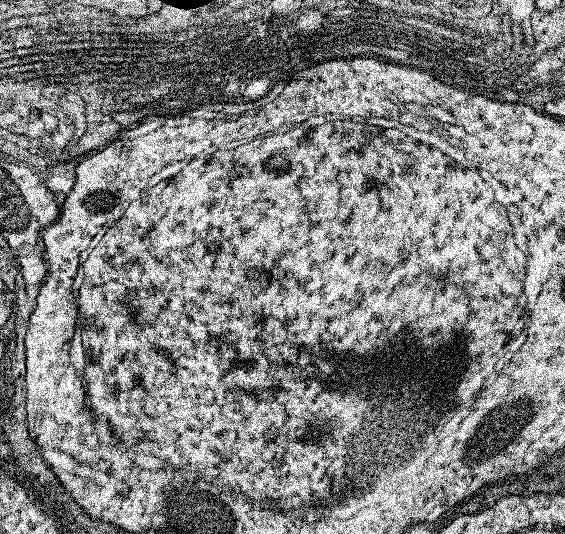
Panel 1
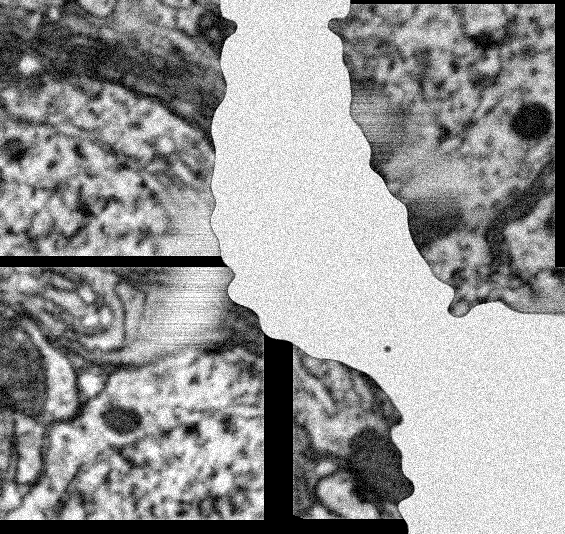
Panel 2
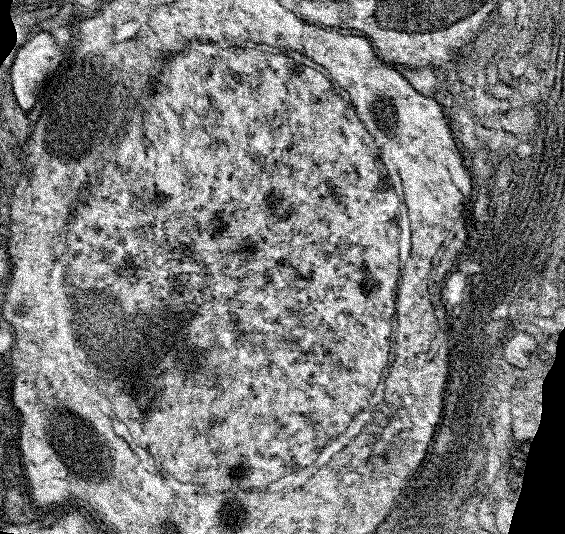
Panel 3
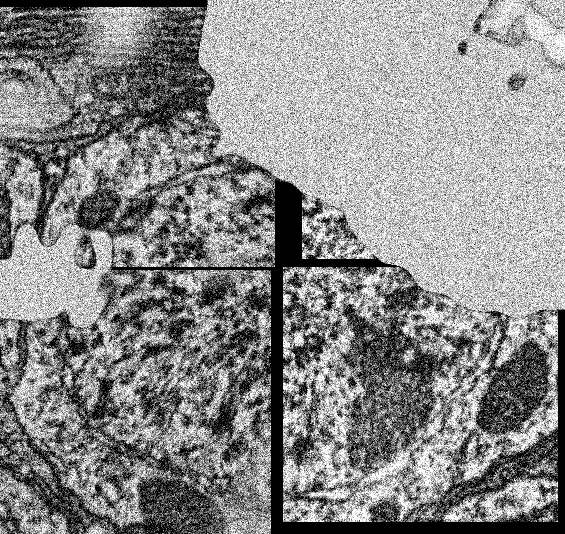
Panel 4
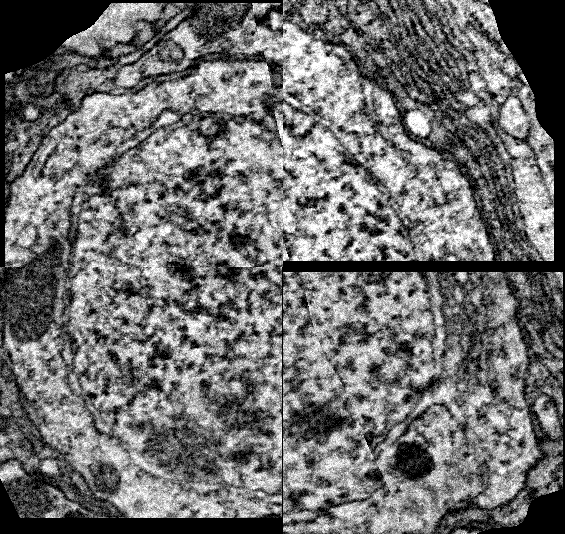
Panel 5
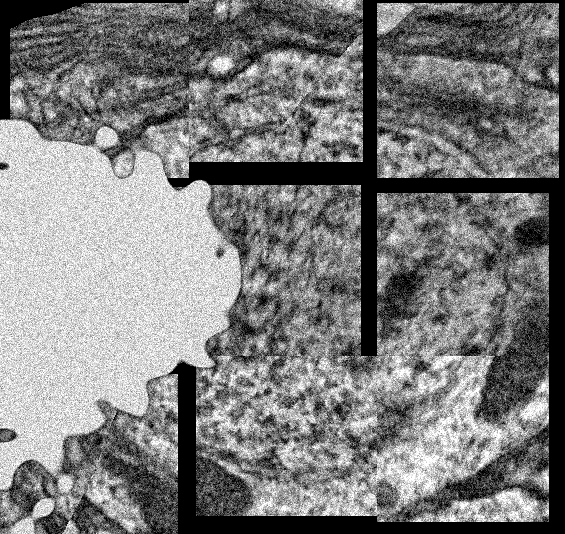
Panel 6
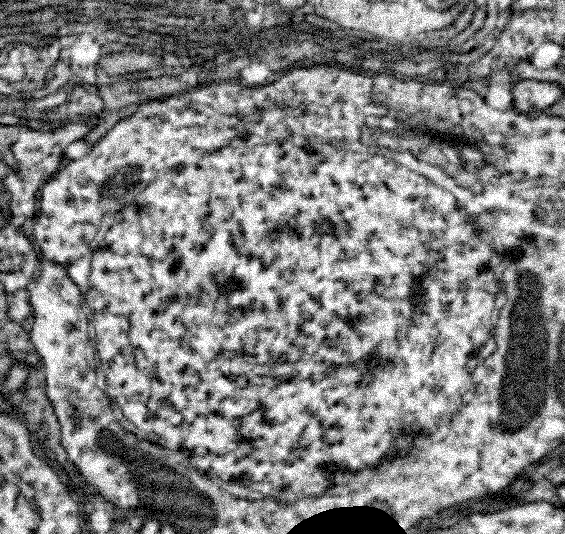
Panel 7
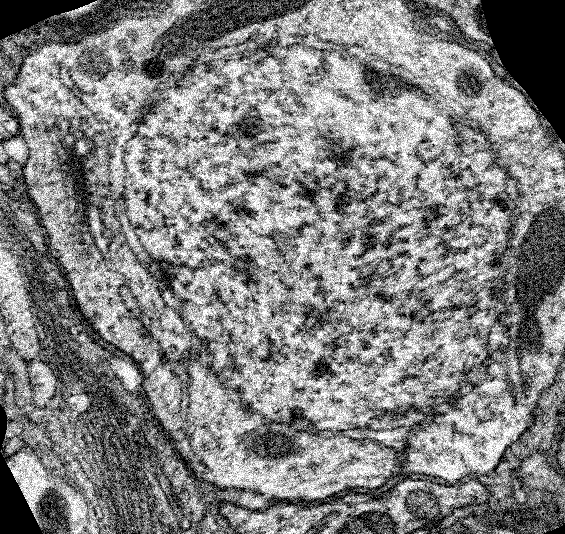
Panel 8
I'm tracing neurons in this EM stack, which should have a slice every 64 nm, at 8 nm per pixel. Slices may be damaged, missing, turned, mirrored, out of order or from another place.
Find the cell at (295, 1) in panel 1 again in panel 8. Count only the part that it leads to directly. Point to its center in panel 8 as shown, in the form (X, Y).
(41, 377)

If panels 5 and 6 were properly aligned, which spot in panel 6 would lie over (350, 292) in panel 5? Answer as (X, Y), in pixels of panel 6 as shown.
(341, 204)

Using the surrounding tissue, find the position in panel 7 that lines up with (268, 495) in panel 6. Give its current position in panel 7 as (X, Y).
(236, 517)

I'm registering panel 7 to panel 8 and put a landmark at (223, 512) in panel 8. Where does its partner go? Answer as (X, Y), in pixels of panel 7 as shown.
(93, 117)

